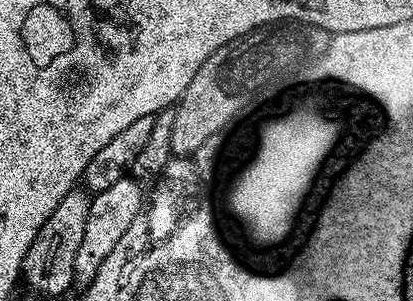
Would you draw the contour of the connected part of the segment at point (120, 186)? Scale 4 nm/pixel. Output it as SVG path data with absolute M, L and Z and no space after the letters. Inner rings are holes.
M127 177L116 181L116 185L108 185L108 189L97 192L91 198L90 208L88 209L88 225L84 225L84 238L80 240L80 250L76 253L74 262L74 282L78 285L89 285L93 279L100 273L100 265L108 261L108 257L114 253L116 245L124 237L124 233L130 231L130 226L138 221L139 215L144 210L144 195L142 199L143 188L135 183L133 179Z

